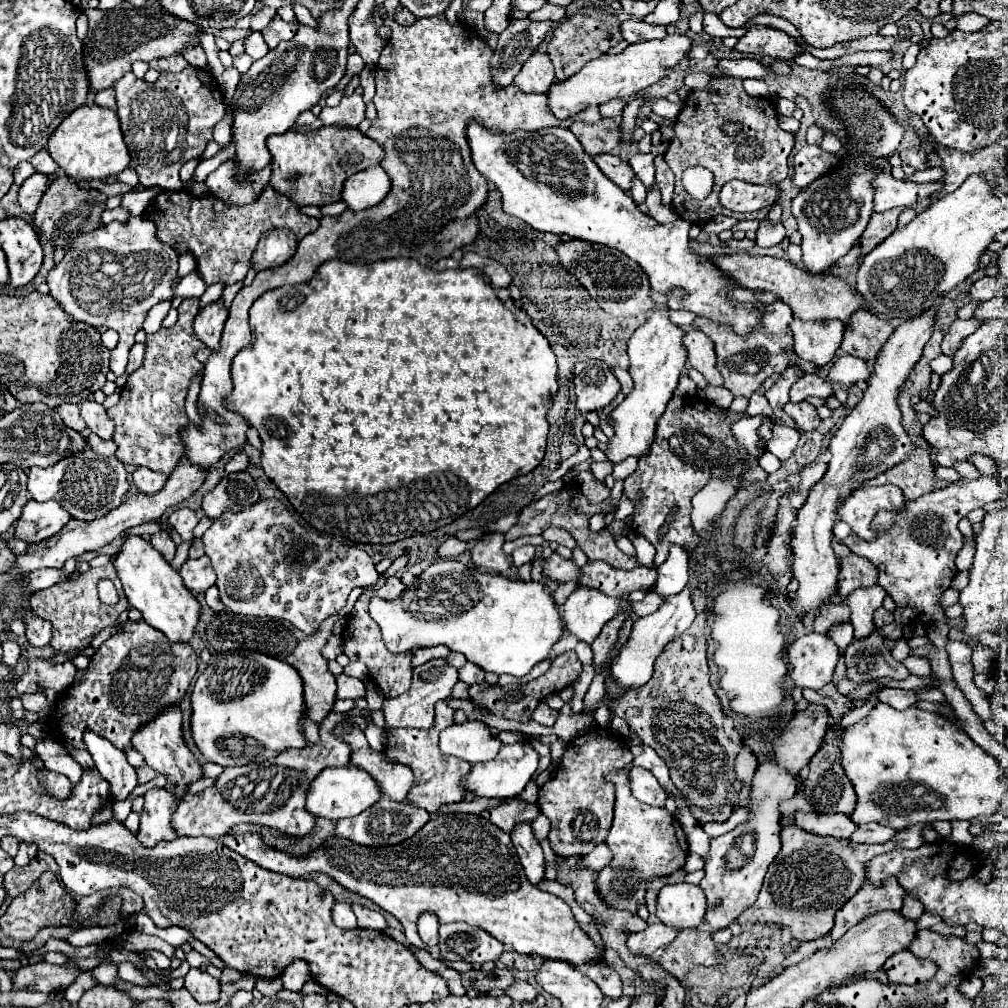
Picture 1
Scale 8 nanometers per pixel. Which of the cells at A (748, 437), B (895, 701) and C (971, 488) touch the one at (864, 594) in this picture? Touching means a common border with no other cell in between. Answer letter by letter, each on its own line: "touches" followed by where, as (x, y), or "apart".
A: apart
B: apart
C: touches (882, 588)

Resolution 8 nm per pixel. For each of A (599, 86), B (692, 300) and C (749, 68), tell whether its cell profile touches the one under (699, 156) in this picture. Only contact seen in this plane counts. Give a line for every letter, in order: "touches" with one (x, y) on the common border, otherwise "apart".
A: apart
B: touches (685, 219)
C: touches (732, 76)

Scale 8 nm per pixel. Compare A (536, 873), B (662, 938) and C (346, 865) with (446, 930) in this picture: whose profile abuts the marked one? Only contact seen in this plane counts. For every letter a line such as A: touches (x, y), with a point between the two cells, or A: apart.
A: apart
B: apart
C: touches (477, 927)

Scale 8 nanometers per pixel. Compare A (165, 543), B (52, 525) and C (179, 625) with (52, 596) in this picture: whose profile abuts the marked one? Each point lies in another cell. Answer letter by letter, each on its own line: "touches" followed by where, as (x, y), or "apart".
A: apart
B: apart
C: touches (121, 583)

